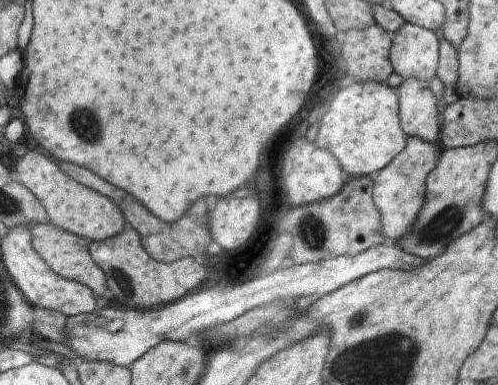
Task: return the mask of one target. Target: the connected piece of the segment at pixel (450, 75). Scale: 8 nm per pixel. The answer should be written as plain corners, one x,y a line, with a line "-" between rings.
440,36
439,60
436,70
436,76
444,82
445,94
443,99
447,104
455,104
460,99
455,84
458,77
458,56
455,46
451,42
447,42
445,37

